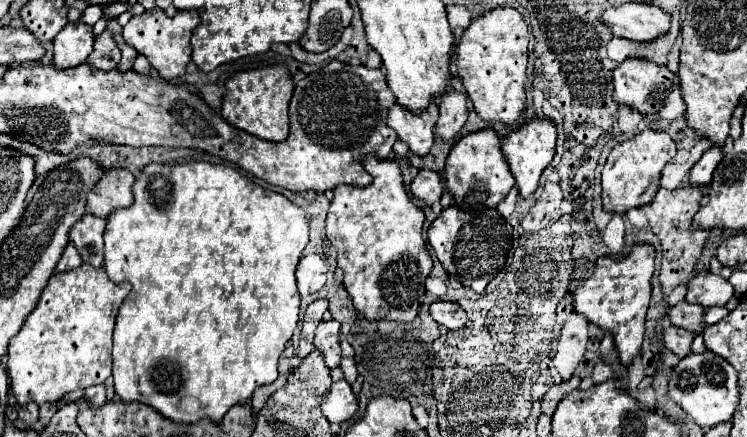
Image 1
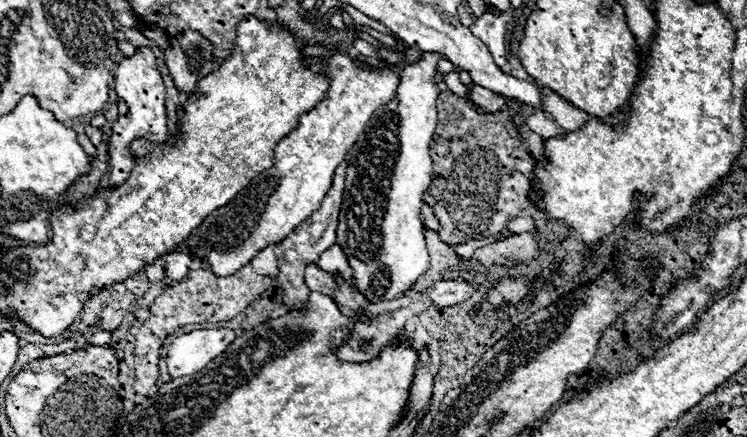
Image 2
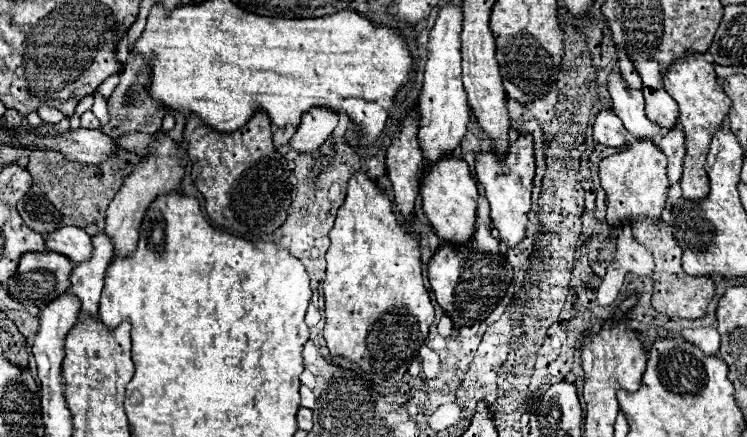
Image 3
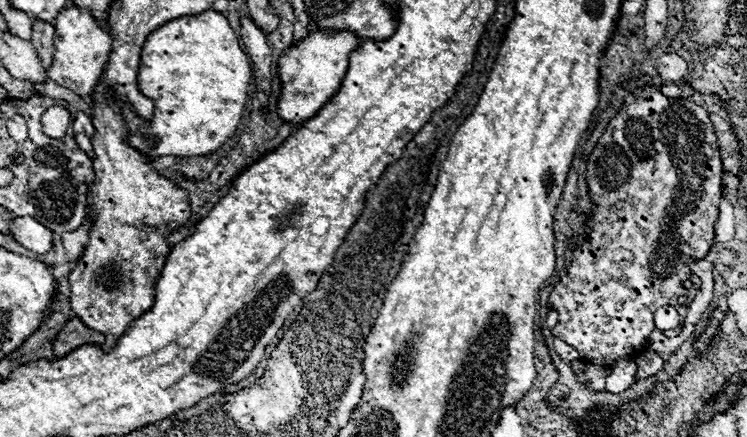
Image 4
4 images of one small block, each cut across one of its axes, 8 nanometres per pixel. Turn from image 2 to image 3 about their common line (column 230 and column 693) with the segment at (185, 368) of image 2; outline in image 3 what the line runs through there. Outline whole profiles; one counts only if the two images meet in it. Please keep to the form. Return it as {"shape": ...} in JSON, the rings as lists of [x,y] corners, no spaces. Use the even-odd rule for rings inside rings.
{"shape":[[[708,326],[708,328],[694,328],[694,330],[686,328],[686,330],[678,332],[678,336],[682,336],[684,340],[688,340],[692,344],[696,344],[706,354],[716,354],[718,346],[720,346],[720,334],[712,326]]]}

